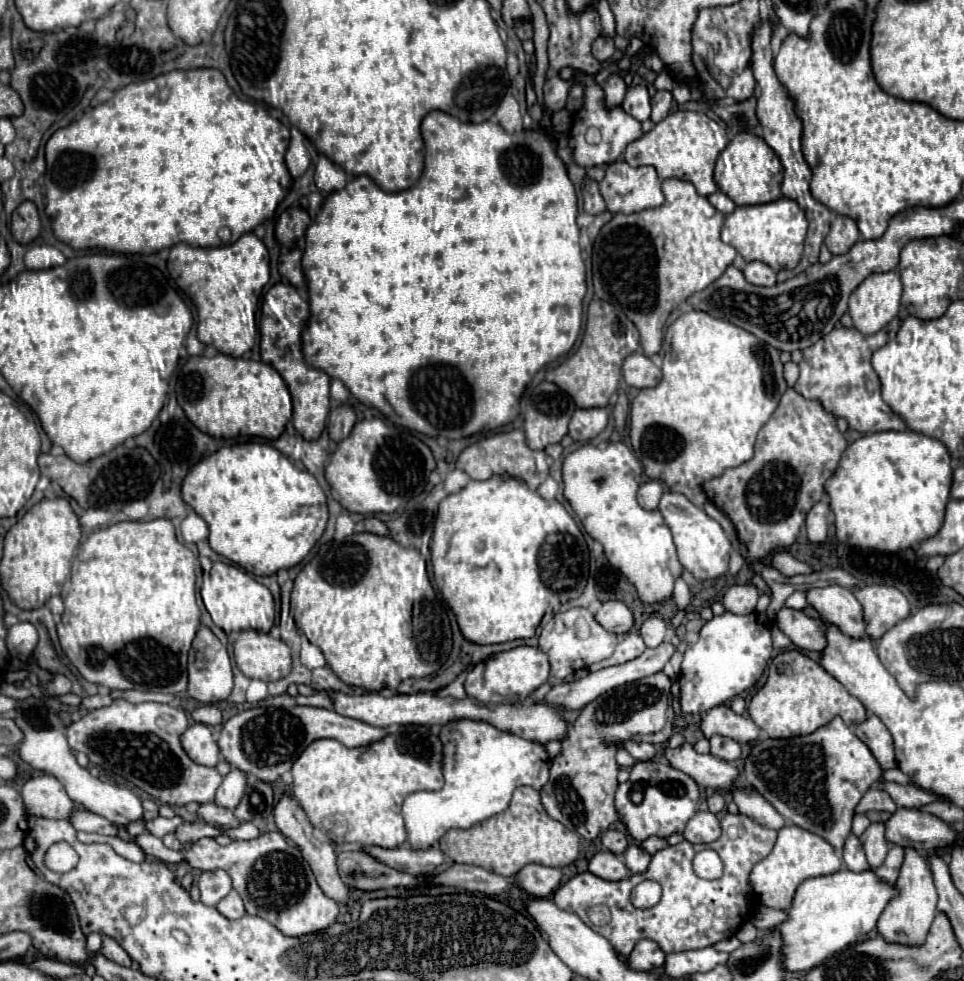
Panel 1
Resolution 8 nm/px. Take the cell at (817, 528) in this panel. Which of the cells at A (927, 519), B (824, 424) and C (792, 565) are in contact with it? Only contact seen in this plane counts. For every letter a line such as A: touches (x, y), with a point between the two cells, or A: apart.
A: touches (829, 505)
B: touches (811, 508)
C: apart

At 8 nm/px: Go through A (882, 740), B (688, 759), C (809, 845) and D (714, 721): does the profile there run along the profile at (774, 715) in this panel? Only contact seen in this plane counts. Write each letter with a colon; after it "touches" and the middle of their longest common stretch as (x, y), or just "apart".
A: touches (861, 722)
B: apart
C: apart
D: touches (754, 723)

